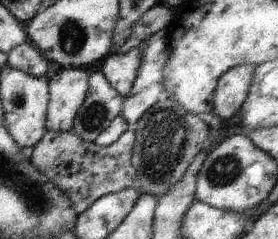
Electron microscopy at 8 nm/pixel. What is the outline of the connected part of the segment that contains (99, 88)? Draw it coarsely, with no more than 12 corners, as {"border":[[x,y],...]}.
{"border":[[102,71],[89,88],[72,132],[94,143],[123,111],[120,96]]}

